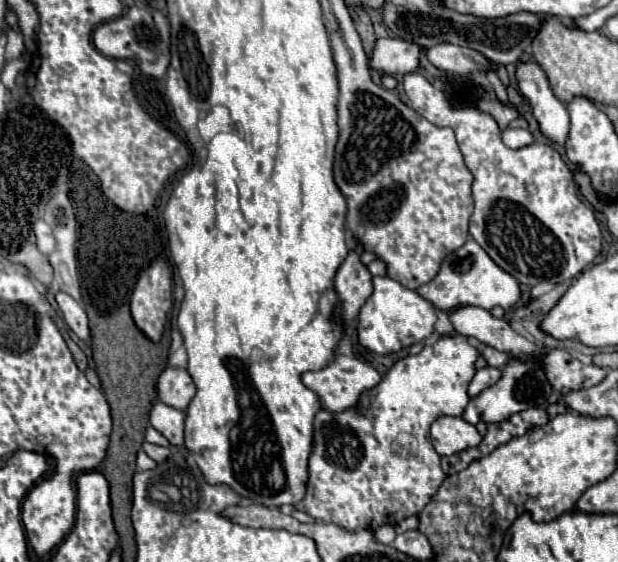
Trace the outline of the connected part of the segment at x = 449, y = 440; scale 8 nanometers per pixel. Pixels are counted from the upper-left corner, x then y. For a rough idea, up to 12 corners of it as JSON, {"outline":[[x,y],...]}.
{"outline":[[442,416],[430,428],[432,446],[452,456],[480,444],[462,418]]}

